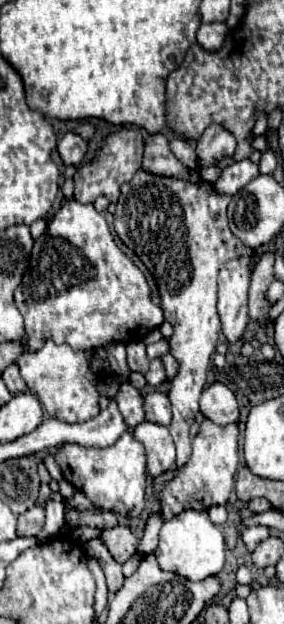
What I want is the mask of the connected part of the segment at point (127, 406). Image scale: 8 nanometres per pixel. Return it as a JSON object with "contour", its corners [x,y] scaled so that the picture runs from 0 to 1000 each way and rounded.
{"contour":[[[437,612],[437,615],[423,615],[408,641],[415,641],[423,663],[437,667],[437,676],[451,679],[458,689],[472,689],[507,673],[500,631],[458,612]]]}

